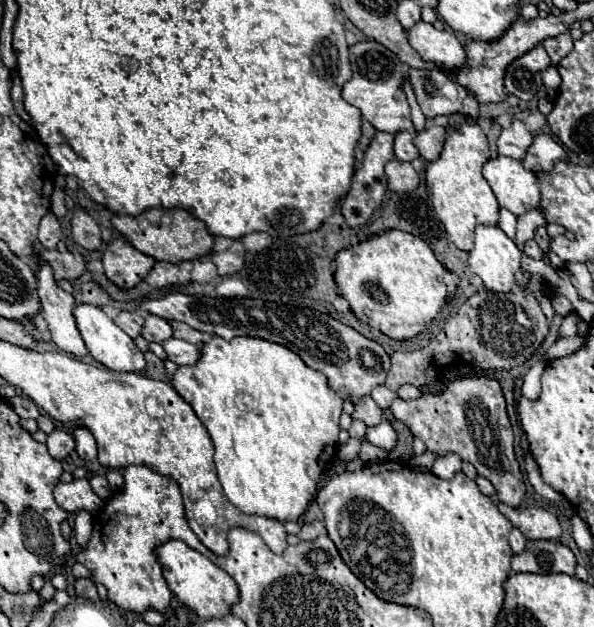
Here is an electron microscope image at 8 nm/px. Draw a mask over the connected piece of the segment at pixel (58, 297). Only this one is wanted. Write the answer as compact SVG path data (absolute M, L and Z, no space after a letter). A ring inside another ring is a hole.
M35 264L39 268L37 278L37 292L41 300L41 312L49 324L51 330L51 340L59 346L59 350L73 354L77 358L87 356L87 346L77 330L75 316L73 316L73 306L75 298L61 290L53 278L53 272L45 264Z

